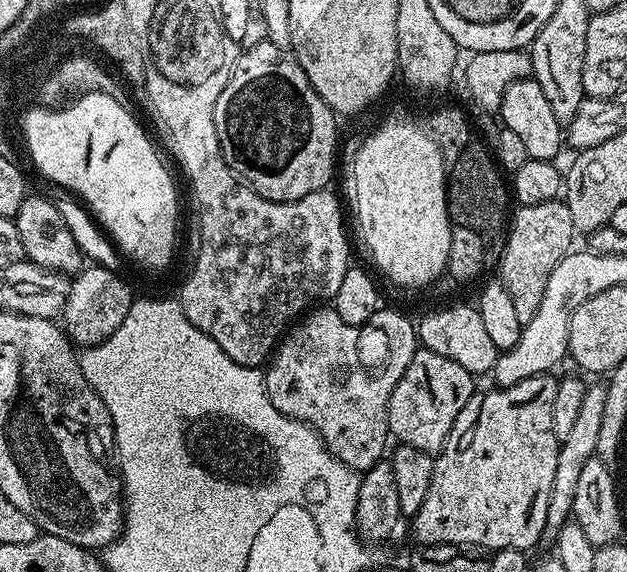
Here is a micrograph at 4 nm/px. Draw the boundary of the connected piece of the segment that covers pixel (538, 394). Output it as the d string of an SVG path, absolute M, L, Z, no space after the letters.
M552 373L535 375L534 377L526 377L526 381L518 381L518 385L491 389L492 391L486 392L481 399L479 396L479 398L473 397L470 401L466 401L462 413L458 413L458 421L454 421L454 425L446 437L444 448L435 456L432 464L432 476L430 477L430 489L426 492L426 501L422 501L422 509L418 509L418 513L411 516L412 535L420 542L417 544L455 545L460 549L483 547L489 552L501 551L507 547L513 547L519 551L527 552L529 550L528 547L534 546L539 539L542 539L544 524L539 518L532 519L532 515L543 517L546 513L548 502L550 501L550 489L554 485L554 469L558 466L560 440L556 438L554 421L552 420L552 414L554 413L554 393L556 392L557 382L557 376Z

